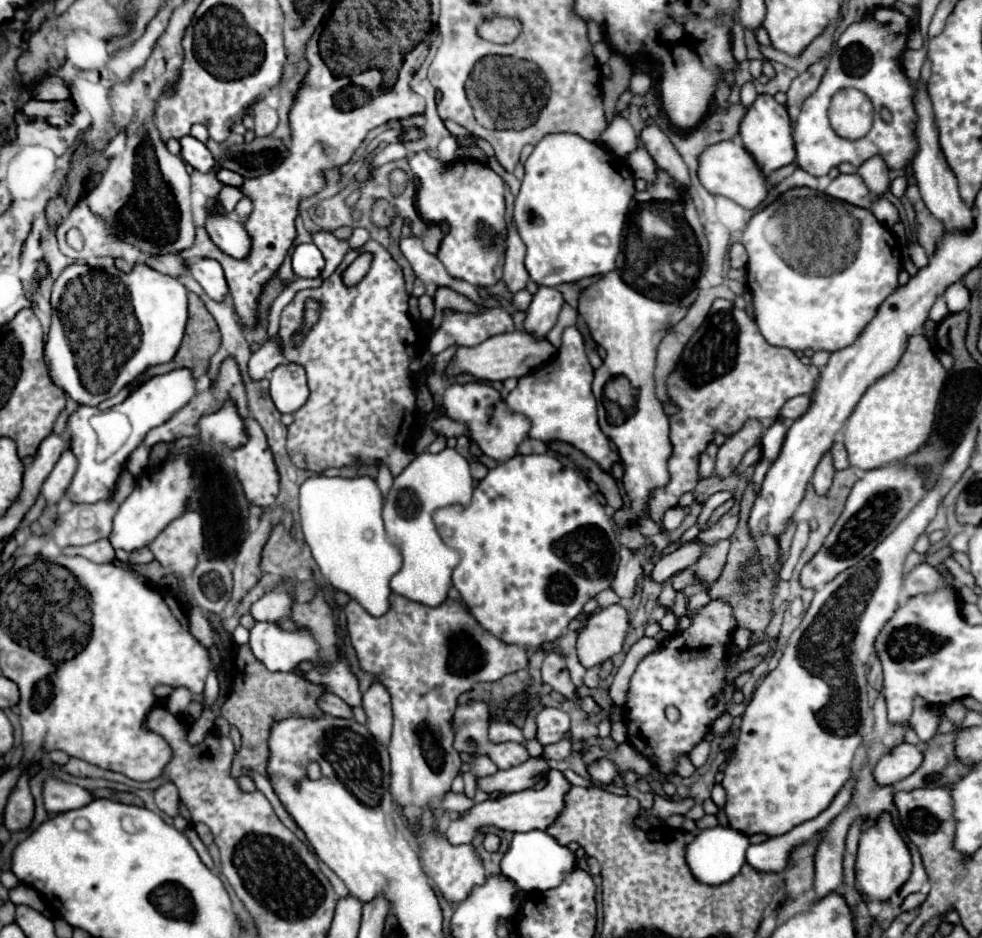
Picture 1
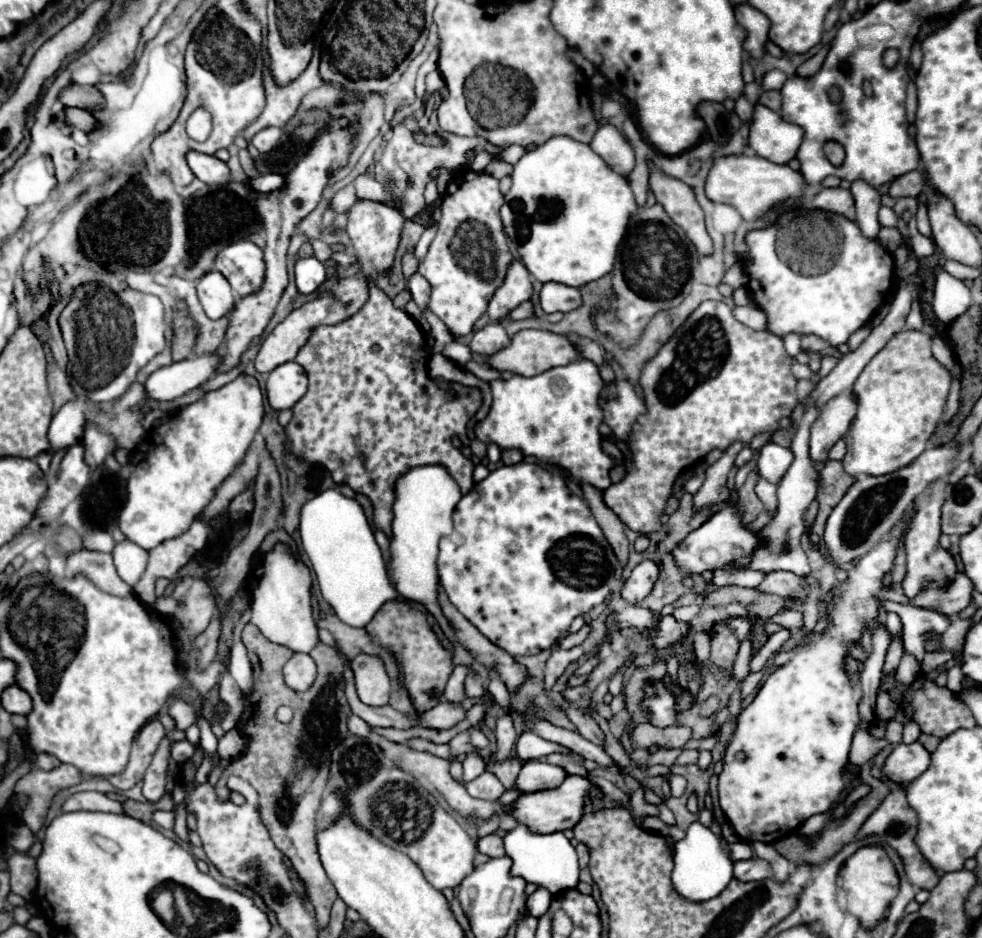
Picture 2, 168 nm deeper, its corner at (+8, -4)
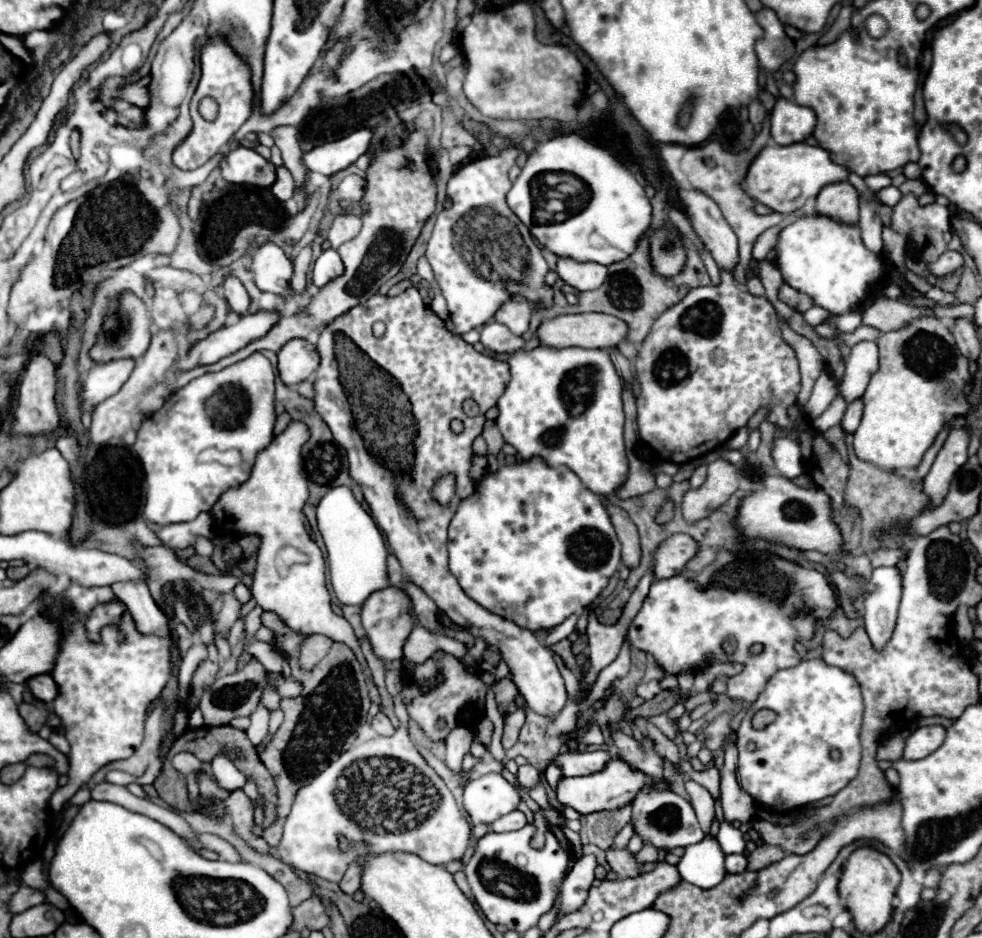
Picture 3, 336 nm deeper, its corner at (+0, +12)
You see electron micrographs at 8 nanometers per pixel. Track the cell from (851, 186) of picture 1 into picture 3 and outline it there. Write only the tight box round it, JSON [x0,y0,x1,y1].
[816,182,860,224]

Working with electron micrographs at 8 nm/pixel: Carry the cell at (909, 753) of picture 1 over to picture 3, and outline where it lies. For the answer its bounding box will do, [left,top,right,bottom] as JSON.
[904,726,946,760]

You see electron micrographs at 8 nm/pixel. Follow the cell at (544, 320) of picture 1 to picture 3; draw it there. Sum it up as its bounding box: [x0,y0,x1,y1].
[556,258,608,292]

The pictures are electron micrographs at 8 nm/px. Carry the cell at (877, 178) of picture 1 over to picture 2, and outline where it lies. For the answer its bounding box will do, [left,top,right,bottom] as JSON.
[850,180,882,240]

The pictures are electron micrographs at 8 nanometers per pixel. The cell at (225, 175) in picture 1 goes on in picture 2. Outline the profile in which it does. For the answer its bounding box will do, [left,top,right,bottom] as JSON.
[248,174,286,192]

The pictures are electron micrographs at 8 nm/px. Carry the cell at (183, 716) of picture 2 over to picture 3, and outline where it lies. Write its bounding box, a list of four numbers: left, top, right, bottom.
[198,662,302,726]

